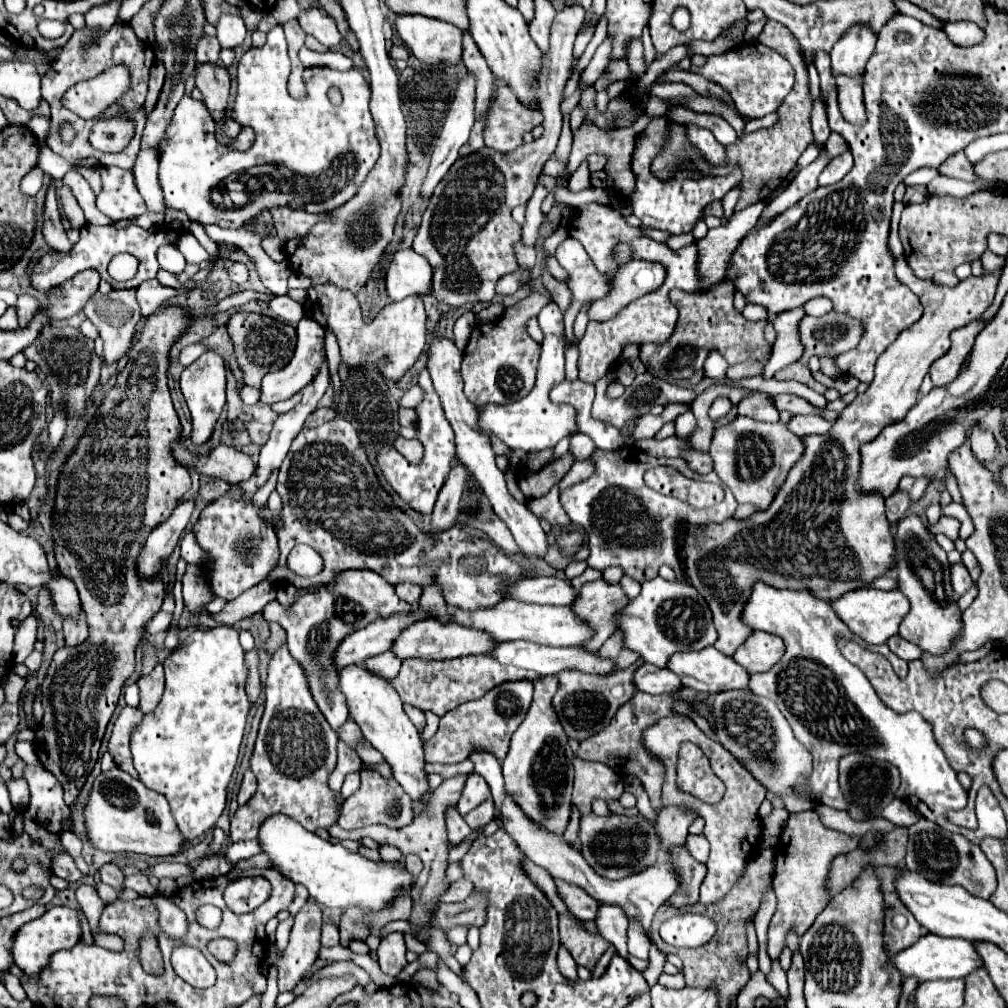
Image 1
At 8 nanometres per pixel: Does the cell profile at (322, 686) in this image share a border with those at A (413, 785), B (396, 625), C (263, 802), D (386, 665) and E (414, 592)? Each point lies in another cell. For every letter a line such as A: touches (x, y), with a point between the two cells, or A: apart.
A: touches (342, 694)
B: touches (364, 627)
C: touches (308, 688)
D: apart
E: touches (400, 597)

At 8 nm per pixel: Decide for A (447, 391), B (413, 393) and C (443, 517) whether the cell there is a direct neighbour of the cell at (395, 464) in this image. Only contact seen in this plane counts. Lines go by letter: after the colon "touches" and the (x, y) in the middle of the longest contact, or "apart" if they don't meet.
A: touches (442, 408)
B: touches (422, 396)
C: touches (440, 489)

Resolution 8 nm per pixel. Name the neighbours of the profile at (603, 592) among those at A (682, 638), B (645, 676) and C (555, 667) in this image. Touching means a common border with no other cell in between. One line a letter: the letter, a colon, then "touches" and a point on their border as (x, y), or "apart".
A: touches (617, 615)
B: apart
C: touches (588, 650)

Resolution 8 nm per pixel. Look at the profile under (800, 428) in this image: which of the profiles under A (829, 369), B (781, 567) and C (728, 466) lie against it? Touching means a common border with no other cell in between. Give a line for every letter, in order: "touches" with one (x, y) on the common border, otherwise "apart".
A: apart
B: touches (818, 434)
C: touches (792, 432)

